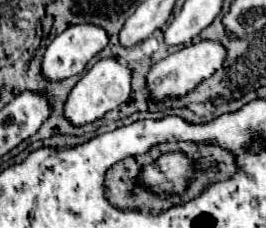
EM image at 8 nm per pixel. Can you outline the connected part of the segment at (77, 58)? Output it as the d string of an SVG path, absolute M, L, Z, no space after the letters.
M73 25L51 41L41 61L41 73L53 83L79 75L105 45L107 35L101 27Z

